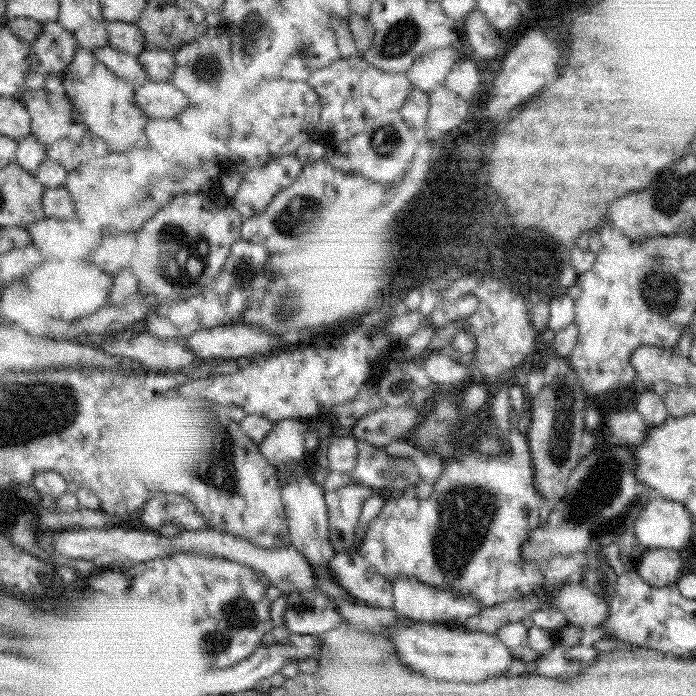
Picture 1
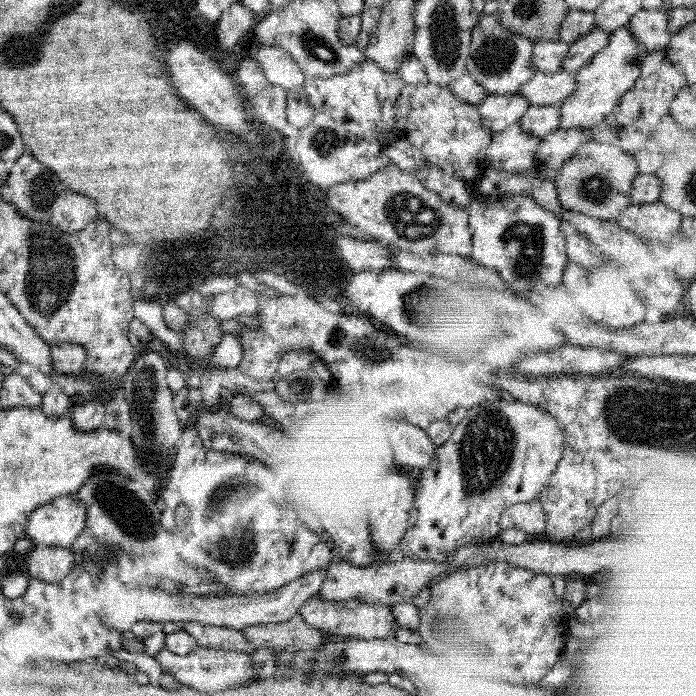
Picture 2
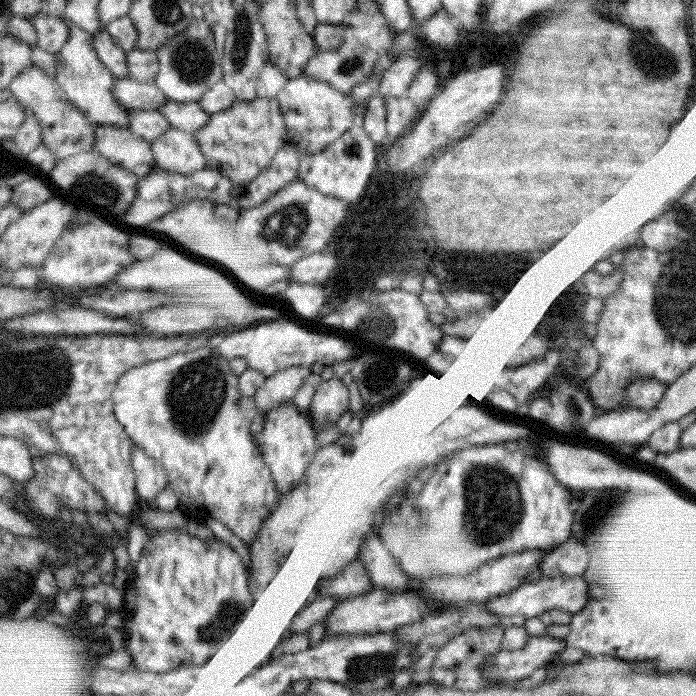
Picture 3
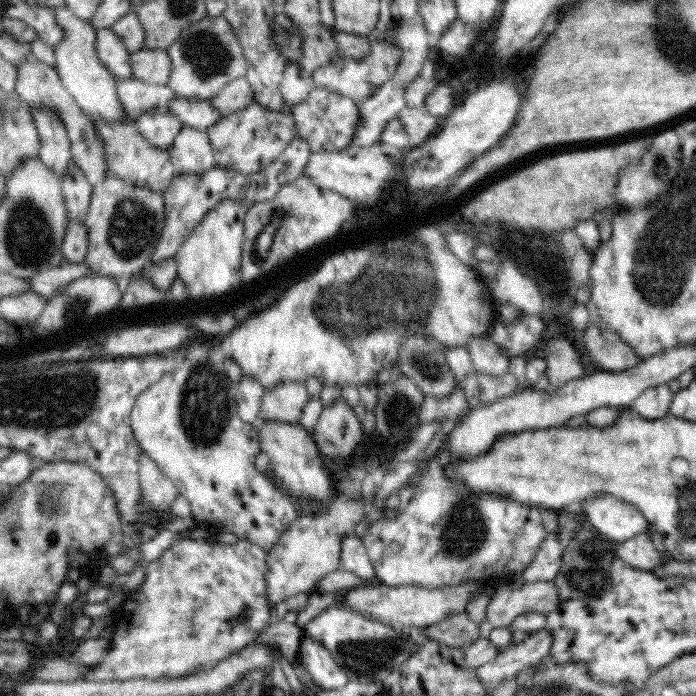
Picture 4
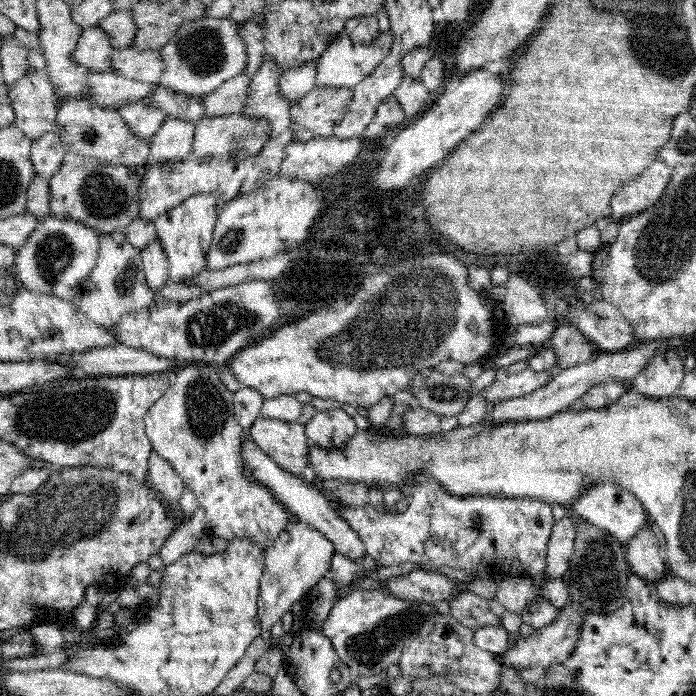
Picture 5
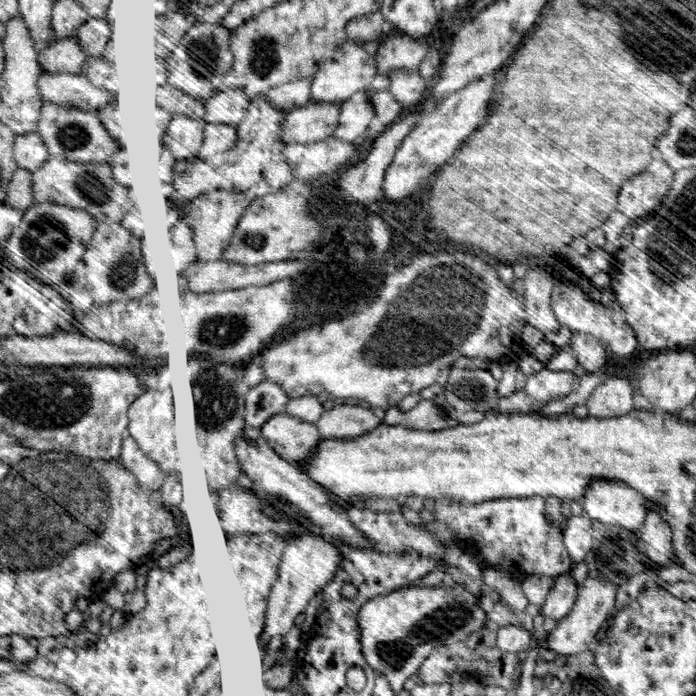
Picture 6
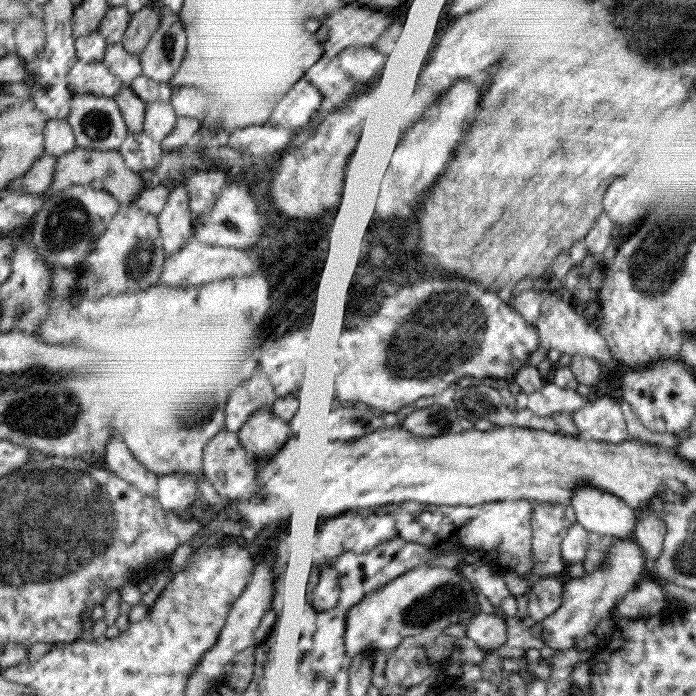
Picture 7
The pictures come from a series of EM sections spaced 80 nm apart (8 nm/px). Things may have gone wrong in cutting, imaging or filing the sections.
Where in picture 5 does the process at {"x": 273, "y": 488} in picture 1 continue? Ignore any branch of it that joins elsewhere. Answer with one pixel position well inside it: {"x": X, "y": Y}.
{"x": 194, "y": 424}

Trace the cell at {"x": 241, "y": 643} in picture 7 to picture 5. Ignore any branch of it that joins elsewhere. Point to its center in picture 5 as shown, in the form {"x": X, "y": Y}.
{"x": 301, "y": 557}

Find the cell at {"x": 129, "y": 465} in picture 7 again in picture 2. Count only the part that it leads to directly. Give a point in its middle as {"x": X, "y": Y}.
{"x": 529, "y": 516}

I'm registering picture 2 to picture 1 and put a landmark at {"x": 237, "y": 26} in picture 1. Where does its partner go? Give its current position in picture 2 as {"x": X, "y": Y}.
{"x": 461, "y": 14}

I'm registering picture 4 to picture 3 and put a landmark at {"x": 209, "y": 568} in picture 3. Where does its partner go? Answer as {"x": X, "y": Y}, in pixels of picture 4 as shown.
{"x": 227, "y": 570}

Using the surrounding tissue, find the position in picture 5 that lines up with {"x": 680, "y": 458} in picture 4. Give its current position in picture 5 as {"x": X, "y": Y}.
{"x": 687, "y": 440}

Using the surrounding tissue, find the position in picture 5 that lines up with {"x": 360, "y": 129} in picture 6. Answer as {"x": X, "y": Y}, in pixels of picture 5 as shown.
{"x": 351, "y": 127}

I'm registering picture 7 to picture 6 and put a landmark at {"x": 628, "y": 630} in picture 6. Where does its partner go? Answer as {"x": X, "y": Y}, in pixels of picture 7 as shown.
{"x": 616, "y": 639}

